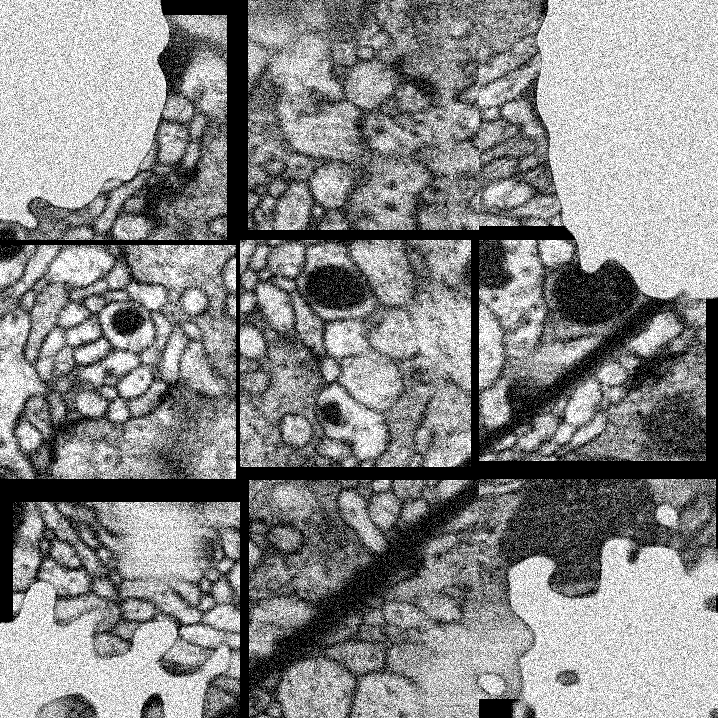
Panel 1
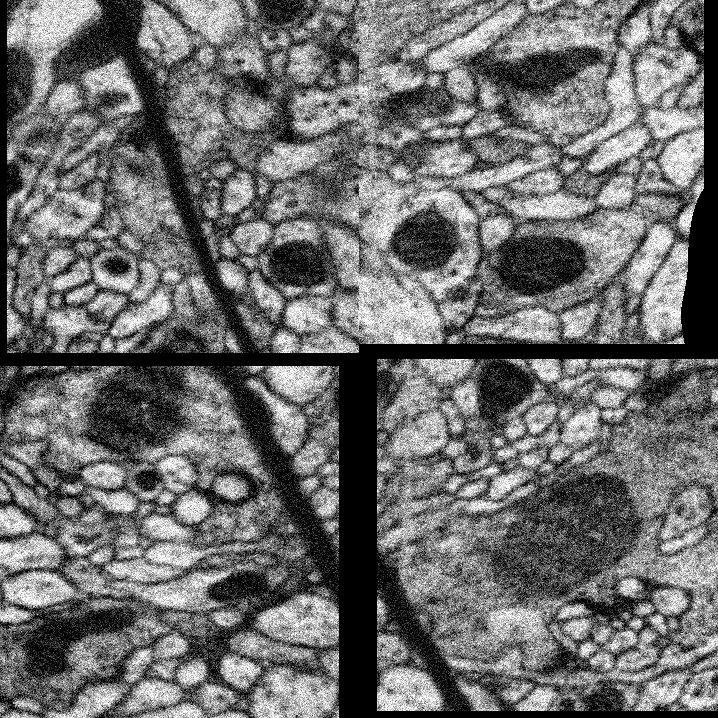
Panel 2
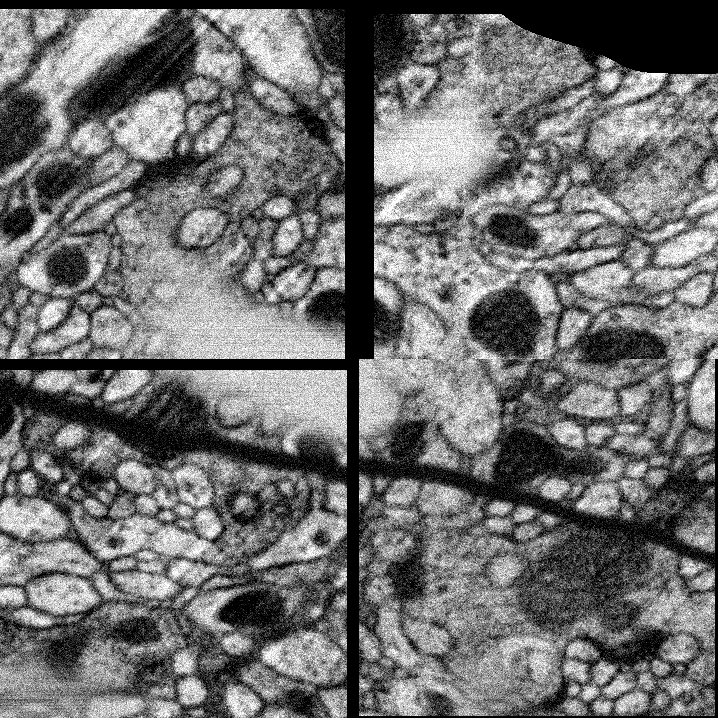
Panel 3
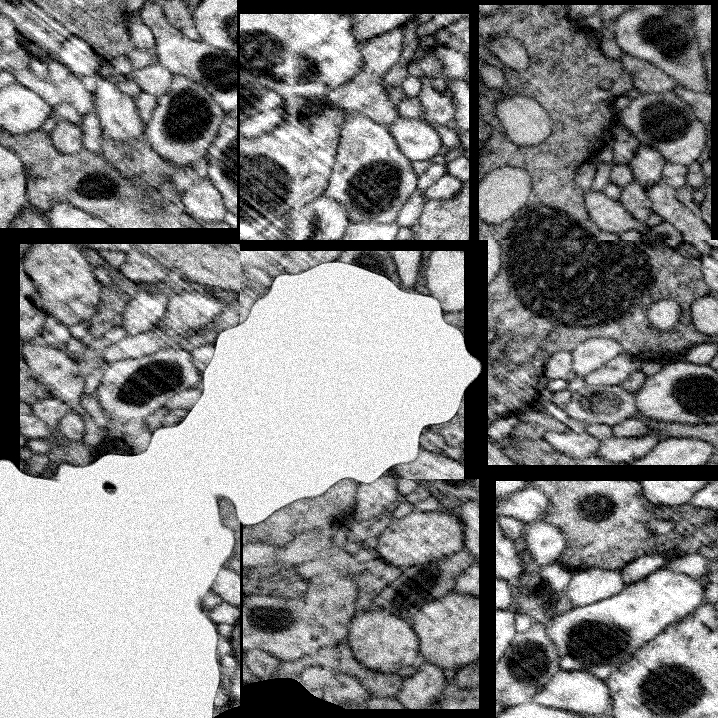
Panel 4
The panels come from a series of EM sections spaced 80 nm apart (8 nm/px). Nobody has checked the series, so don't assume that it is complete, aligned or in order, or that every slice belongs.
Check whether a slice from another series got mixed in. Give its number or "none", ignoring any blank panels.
none

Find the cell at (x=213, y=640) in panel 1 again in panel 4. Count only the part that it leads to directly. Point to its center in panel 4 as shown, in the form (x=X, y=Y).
(x=621, y=451)

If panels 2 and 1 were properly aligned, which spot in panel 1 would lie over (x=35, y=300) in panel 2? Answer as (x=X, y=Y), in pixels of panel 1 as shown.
(x=46, y=354)

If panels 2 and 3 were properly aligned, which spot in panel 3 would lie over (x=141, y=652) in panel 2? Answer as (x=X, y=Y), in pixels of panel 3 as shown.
(x=151, y=668)

